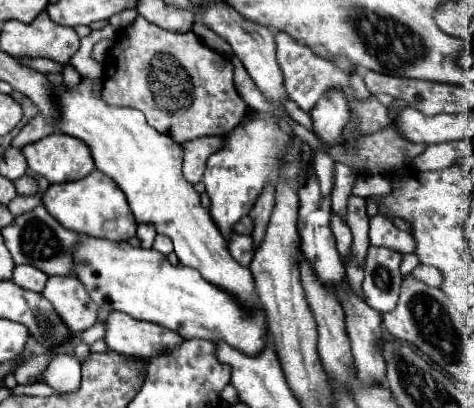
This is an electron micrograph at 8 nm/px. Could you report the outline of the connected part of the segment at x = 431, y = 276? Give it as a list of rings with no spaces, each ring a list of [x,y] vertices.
[[[417,265],[417,267],[411,271],[411,275],[413,275],[415,279],[421,279],[425,285],[431,285],[431,287],[439,287],[441,281],[443,281],[441,273],[439,273],[435,267],[427,267],[427,265]]]

